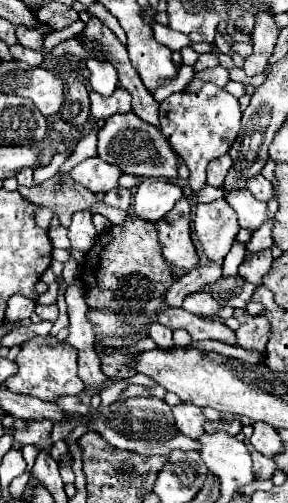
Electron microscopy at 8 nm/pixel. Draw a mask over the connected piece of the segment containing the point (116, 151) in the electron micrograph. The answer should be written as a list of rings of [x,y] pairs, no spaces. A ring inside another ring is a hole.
[[[135,113],[113,115],[105,121],[105,127],[99,129],[99,157],[107,163],[121,167],[123,173],[141,175],[141,177],[163,177],[177,179],[179,177],[179,155],[163,137],[161,129],[139,119]]]

